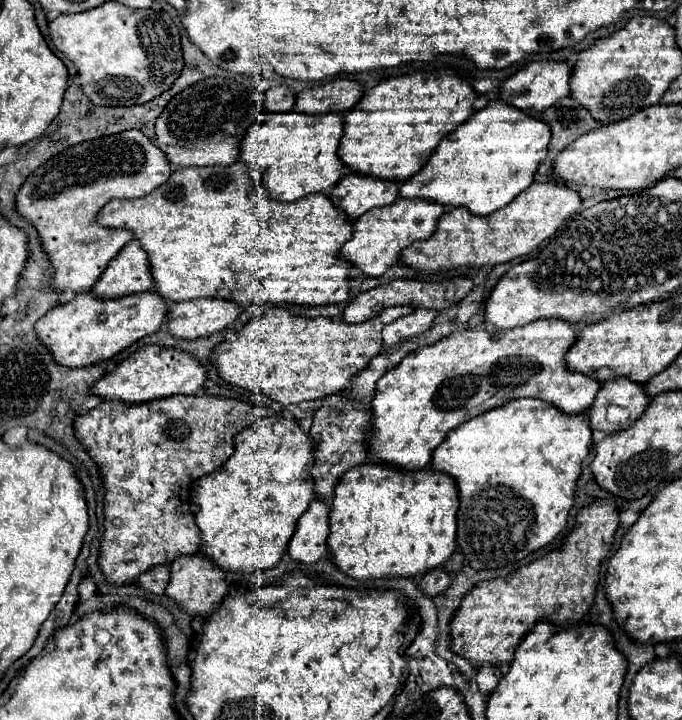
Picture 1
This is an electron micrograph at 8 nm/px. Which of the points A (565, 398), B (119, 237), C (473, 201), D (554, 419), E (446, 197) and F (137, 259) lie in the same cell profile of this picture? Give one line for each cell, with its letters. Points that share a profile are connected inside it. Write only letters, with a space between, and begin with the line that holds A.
A
B
C E
D
F

